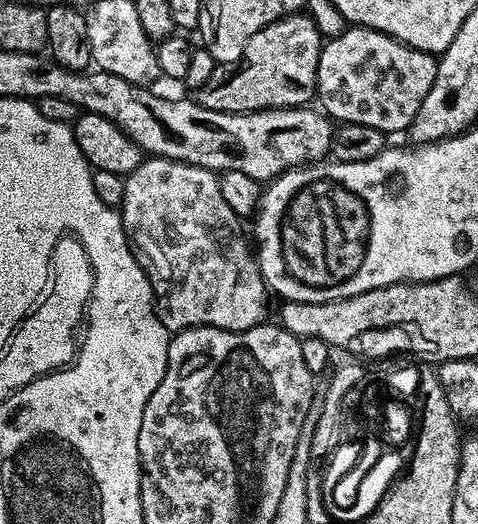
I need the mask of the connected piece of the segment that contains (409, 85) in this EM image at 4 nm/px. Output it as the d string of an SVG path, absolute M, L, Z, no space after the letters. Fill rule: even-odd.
M349 25L336 39L327 39L321 45L316 73L316 98L319 109L329 119L340 124L370 124L370 128L383 130L388 136L398 133L399 130L400 133L407 131L414 116L418 116L418 108L422 108L422 100L426 100L426 92L430 92L434 84L436 64L437 59L433 55L410 48L382 32L365 26Z

